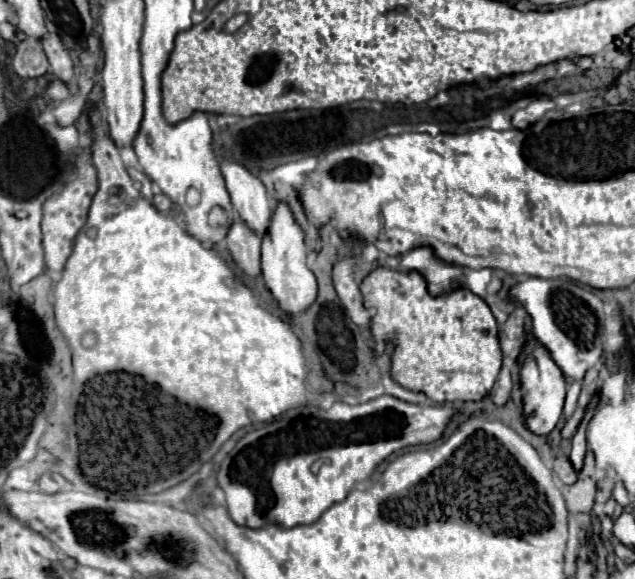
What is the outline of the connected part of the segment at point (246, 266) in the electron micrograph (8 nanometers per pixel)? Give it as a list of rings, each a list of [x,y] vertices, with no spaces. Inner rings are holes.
[[[236,220],[230,226],[224,240],[232,252],[232,258],[244,270],[244,274],[258,276],[260,274],[260,236],[256,236],[256,232],[250,226],[246,226],[246,222]]]

